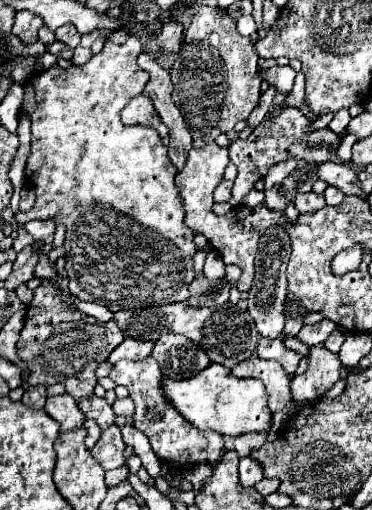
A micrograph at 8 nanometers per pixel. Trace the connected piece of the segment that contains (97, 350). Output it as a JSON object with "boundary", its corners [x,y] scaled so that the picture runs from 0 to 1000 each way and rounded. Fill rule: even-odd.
{"boundary":[[[110,555],[73,602],[67,637],[46,669],[46,696],[78,720],[78,743],[99,743],[89,755],[169,751],[175,767],[202,786],[212,786],[218,778],[250,775],[250,763],[261,755],[255,724],[325,669],[331,653],[309,629],[272,633],[218,610],[175,606],[159,575],[137,563],[137,555]]]}

